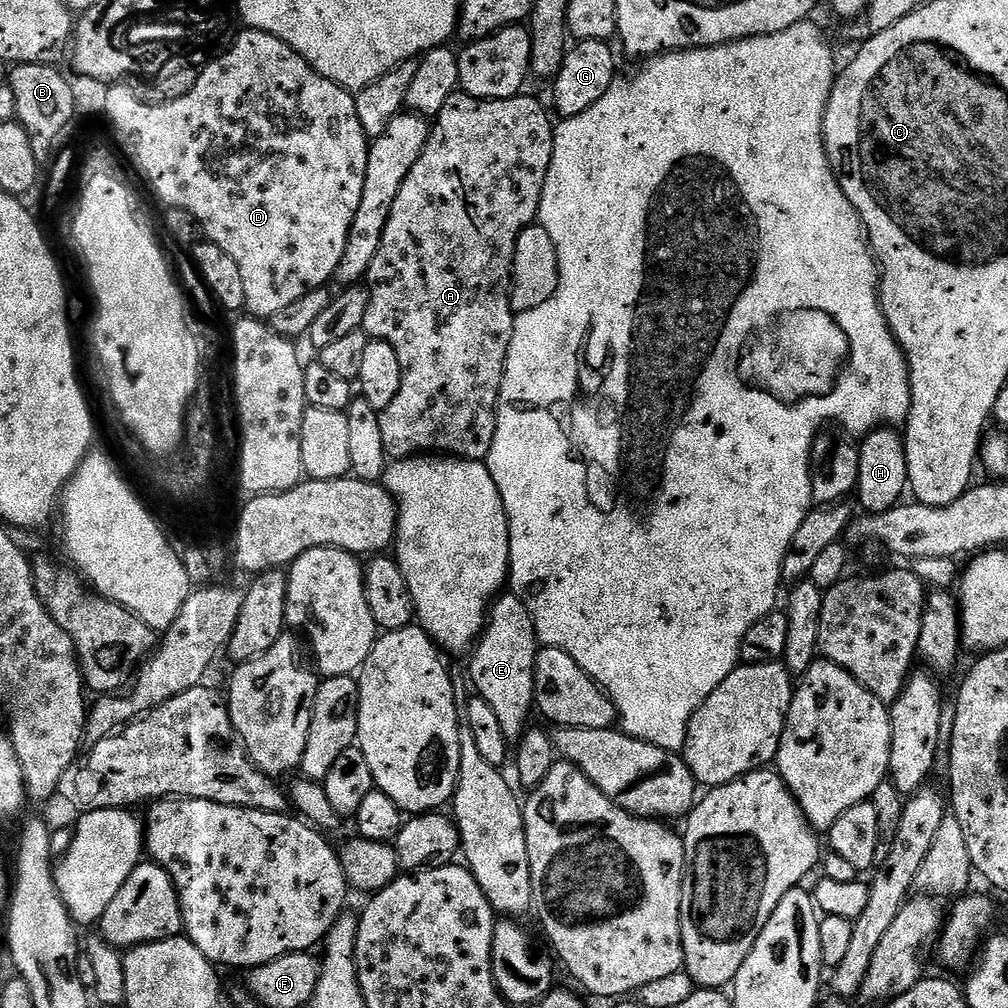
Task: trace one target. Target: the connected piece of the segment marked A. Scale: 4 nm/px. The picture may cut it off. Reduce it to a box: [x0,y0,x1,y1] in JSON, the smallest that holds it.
[363,90,553,460]

